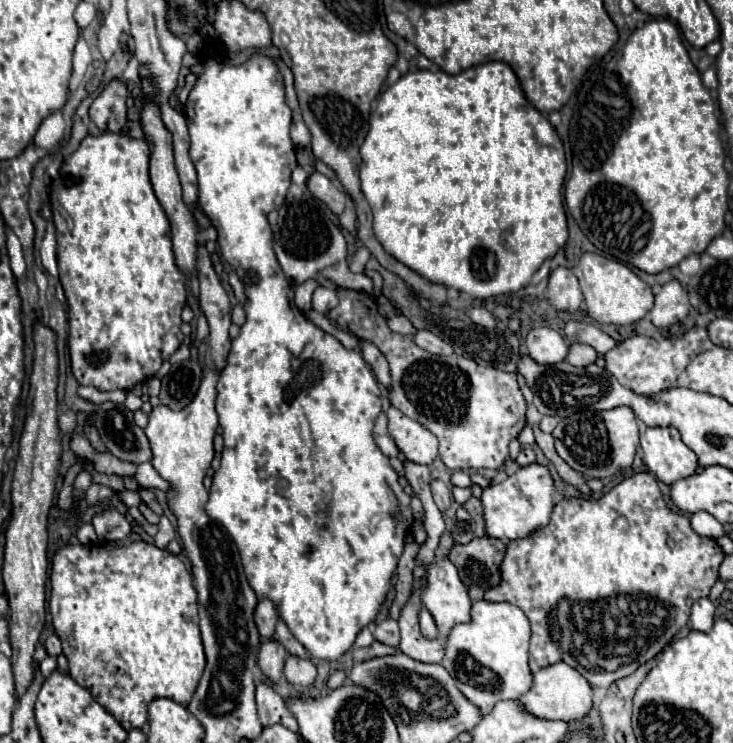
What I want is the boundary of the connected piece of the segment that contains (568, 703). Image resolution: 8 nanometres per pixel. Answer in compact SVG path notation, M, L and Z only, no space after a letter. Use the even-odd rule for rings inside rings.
M558 662L534 674L534 686L520 698L520 704L538 718L574 722L582 720L592 710L592 696L594 688L590 688L590 682L580 672L574 672L574 668L570 668L568 664Z

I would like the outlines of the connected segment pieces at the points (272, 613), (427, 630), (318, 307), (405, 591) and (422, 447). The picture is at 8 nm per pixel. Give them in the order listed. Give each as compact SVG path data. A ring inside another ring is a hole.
M258 600L256 610L254 610L254 622L258 626L258 632L262 636L262 640L274 638L274 626L276 626L278 614L276 608L270 600Z
M420 608L420 630L426 638L436 638L438 636L438 626L436 626L432 614L426 608Z
M318 286L314 290L314 296L312 296L312 308L320 314L328 314L332 308L338 306L338 296L336 296L336 290L330 290L330 288L324 288L324 286Z
M408 542L404 546L404 554L400 556L400 562L398 562L398 568L396 568L396 584L394 584L396 596L394 596L394 602L390 606L390 618L392 620L398 620L402 606L406 604L406 600L410 598L410 594L414 590L412 570L414 570L414 556L416 556L418 550L418 542Z
M390 406L388 412L388 432L394 438L400 452L418 464L430 464L438 456L438 440L416 420L404 416L398 408Z

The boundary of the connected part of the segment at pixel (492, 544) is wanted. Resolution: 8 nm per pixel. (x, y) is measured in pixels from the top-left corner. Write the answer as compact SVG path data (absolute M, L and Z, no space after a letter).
M488 536L452 546L448 558L458 568L460 580L468 588L472 600L482 600L484 592L500 582L498 566L504 552L504 542Z

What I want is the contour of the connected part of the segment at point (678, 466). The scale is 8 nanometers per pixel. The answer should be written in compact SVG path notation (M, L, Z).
M644 428L640 446L648 470L668 486L698 470L696 454L682 442L676 428Z

